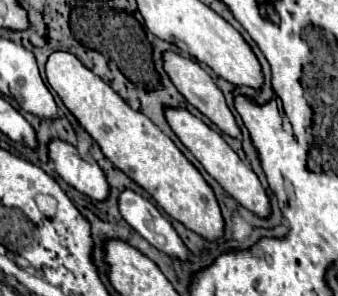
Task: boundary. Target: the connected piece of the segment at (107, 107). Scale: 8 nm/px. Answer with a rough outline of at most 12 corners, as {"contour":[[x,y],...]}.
{"contour":[[70,52],[46,62],[104,156],[214,242],[214,190],[180,148]]}

